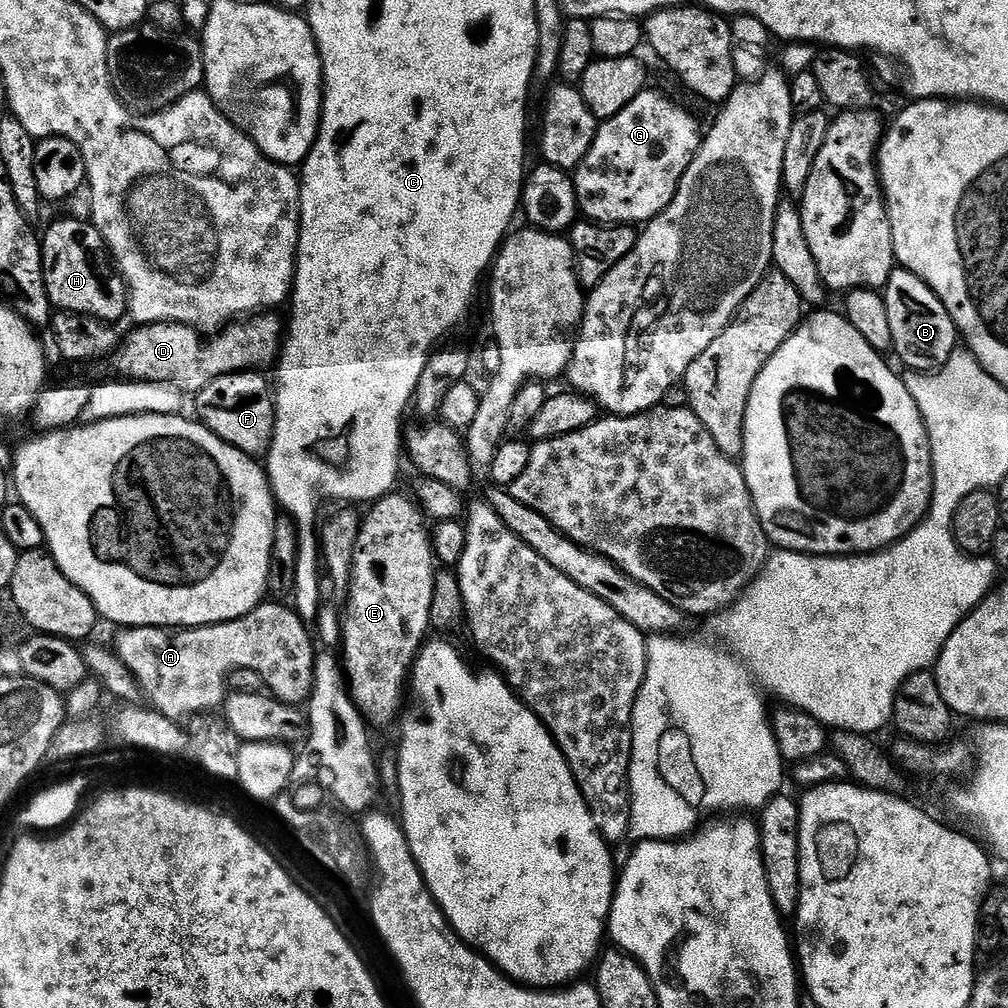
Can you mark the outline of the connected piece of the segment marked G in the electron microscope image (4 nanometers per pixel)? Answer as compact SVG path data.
M641 94L620 113L599 125L593 144L574 172L574 204L583 219L596 226L647 225L670 206L680 179L702 143L702 128L682 108L664 98Z

